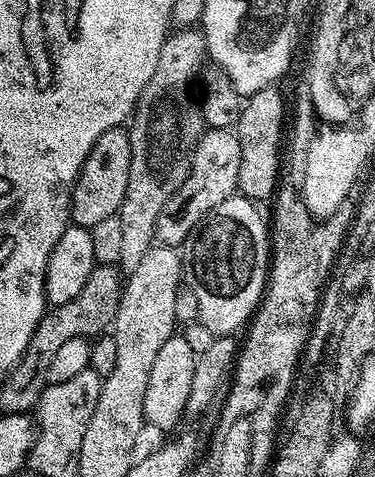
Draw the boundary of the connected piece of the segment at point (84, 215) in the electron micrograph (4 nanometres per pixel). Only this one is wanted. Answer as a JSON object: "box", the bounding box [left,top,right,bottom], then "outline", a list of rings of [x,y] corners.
{"box":[71,127,131,227],"outline":[[[118,127],[111,131],[103,131],[91,147],[91,155],[83,163],[73,184],[73,198],[71,199],[71,221],[74,225],[91,227],[103,219],[118,216],[123,203],[123,195],[127,191],[127,175],[131,171],[131,139],[128,128]]]}

